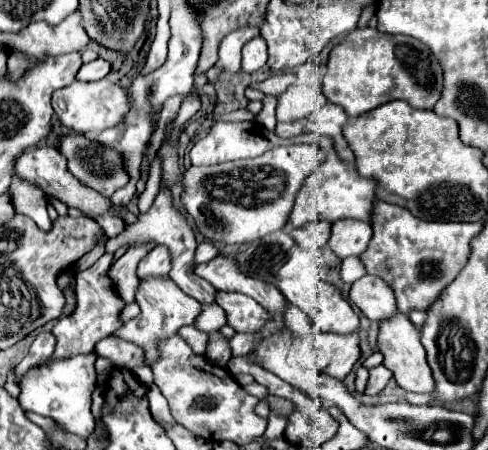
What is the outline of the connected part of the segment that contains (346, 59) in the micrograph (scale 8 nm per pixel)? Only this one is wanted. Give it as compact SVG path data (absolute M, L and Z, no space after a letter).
M355 29L339 45L331 49L325 73L325 95L331 103L345 109L345 113L355 119L379 105L395 99L403 99L415 109L433 109L443 91L443 69L431 49L421 41L405 35L387 35L377 29Z

